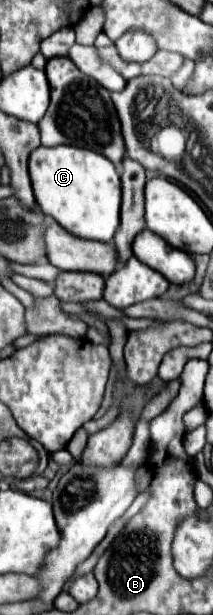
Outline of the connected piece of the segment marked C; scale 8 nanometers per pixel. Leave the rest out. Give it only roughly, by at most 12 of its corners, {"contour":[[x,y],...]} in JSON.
{"contour":[[32,151],[36,205],[76,237],[110,243],[120,175],[96,151]]}

